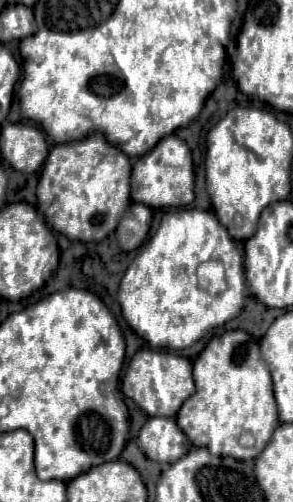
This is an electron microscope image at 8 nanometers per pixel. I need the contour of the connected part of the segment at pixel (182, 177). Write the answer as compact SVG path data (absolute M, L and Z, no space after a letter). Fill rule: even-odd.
M178 136L162 138L132 168L132 200L150 208L186 206L194 200L194 164L188 144Z

